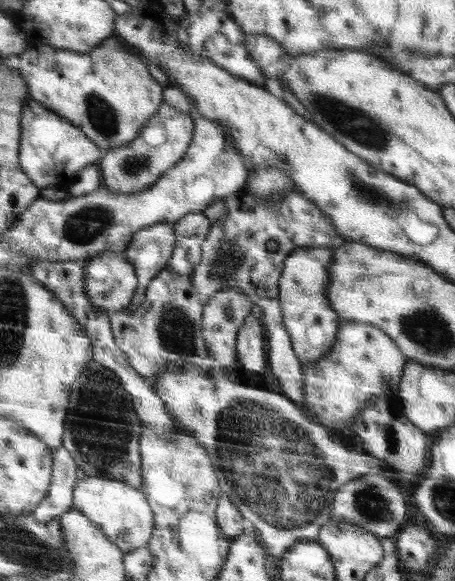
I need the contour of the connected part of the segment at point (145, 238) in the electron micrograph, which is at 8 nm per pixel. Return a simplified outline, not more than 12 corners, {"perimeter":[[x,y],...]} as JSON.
{"perimeter":[[157,223],[134,235],[124,253],[138,288],[124,312],[134,314],[147,286],[169,262],[176,224]]}

